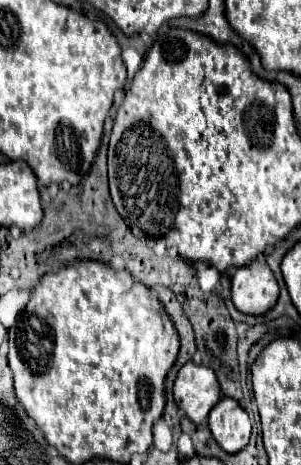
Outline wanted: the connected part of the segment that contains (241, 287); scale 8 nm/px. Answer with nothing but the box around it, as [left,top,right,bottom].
[231,254,279,316]

